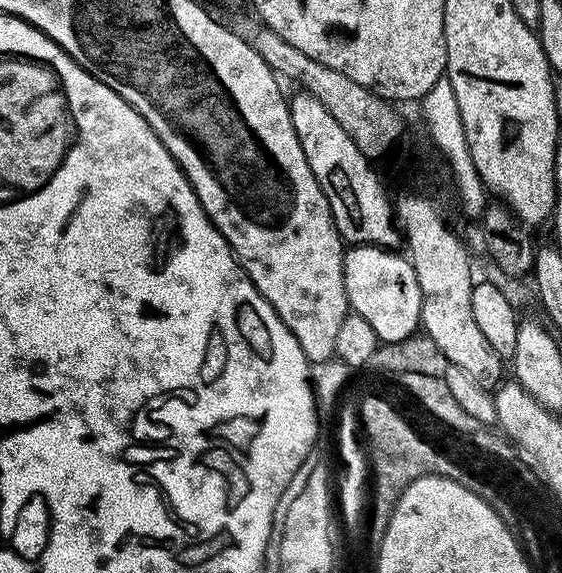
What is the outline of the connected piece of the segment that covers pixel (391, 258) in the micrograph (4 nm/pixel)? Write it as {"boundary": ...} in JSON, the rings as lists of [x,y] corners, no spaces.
{"boundary":[[[351,245],[345,251],[346,259],[344,268],[344,288],[346,289],[346,300],[349,309],[353,313],[364,316],[368,324],[372,324],[372,332],[376,332],[379,343],[399,342],[408,336],[412,336],[419,329],[422,321],[422,293],[420,284],[416,280],[414,266],[410,263],[409,257],[402,258],[390,248],[381,246],[355,246]]]}

